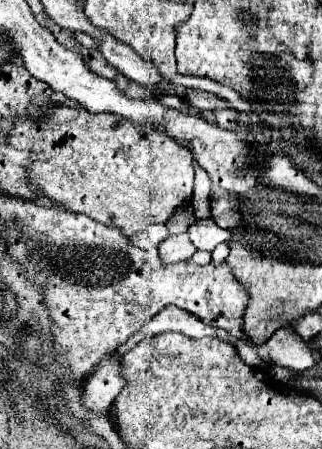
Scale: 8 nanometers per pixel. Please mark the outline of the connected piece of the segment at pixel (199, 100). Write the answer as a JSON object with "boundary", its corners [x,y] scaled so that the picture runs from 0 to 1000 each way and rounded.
{"boundary":[[[584,196],[578,223],[609,245],[627,245],[627,249],[665,249],[665,245],[689,245],[689,241],[720,241],[702,223],[689,223],[689,218],[665,214],[665,209],[646,209],[634,200],[596,200],[596,196]]]}

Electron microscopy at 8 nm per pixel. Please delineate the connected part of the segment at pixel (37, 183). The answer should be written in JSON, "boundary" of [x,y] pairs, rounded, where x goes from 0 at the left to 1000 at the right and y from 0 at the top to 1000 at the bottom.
{"boundary":[[[168,227],[130,232],[118,254],[112,267],[93,254],[50,263],[37,290],[19,298],[25,325],[93,343],[87,410],[118,432],[217,472],[255,472],[329,503],[354,503],[398,530],[472,499],[516,499],[553,459],[590,454],[602,414],[596,339],[484,281],[422,281],[366,254],[280,254],[255,236],[224,241]]]}

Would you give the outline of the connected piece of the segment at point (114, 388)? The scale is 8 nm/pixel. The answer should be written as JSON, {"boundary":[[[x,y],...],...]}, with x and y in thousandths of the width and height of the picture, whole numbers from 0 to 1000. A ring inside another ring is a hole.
{"boundary":[[[342,788],[329,802],[317,802],[311,824],[335,824],[335,842],[311,842],[311,833],[286,833],[261,851],[255,873],[255,904],[267,904],[286,918],[323,922],[342,913],[342,900],[354,895],[360,878],[385,860],[385,842],[373,842],[373,802]]]}

